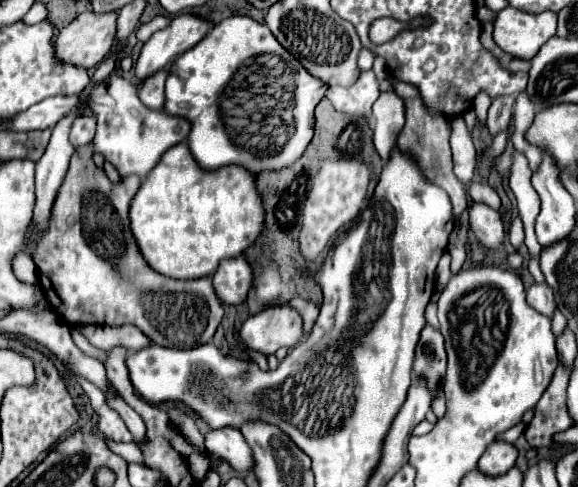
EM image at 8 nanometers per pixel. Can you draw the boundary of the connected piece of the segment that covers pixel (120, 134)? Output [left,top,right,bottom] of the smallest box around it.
[86,73,190,179]

